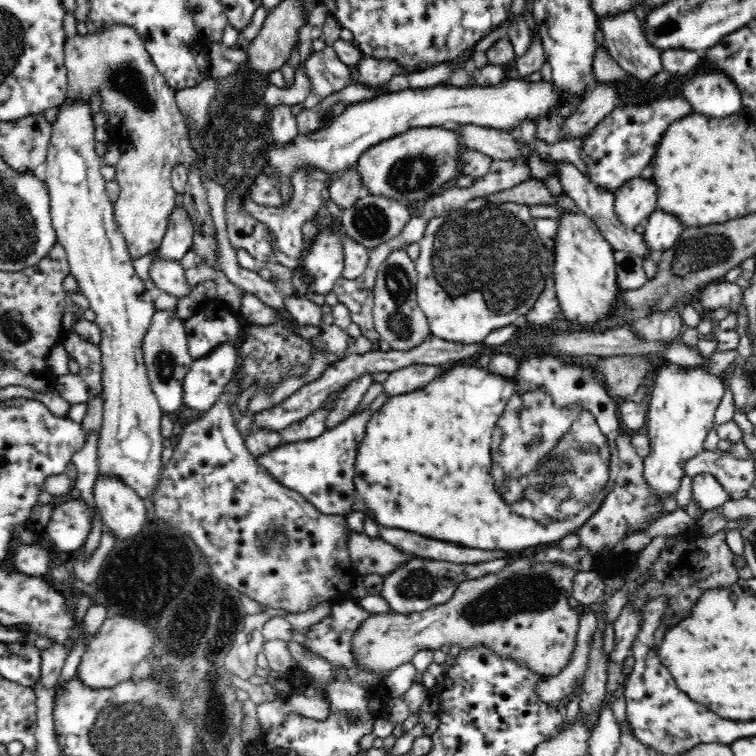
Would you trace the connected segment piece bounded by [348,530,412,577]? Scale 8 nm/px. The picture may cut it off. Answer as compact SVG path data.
M348 530L348 547L350 547L352 566L362 576L378 574L384 577L403 562L412 559L379 537L370 539L364 533L356 534L351 530Z

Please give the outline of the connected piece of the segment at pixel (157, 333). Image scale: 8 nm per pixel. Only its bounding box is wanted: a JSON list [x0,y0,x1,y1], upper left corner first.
[143,311,193,413]

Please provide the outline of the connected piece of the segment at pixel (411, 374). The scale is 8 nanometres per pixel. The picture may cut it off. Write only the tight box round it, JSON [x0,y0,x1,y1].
[382,364,445,399]

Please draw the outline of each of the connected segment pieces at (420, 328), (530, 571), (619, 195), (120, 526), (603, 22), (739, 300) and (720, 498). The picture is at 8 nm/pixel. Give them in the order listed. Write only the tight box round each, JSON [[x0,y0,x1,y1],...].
[[372,250,431,353],[351,558,580,680],[613,171,658,228],[93,478,144,541],[597,10,663,81],[696,281,743,320],[691,473,734,512]]

